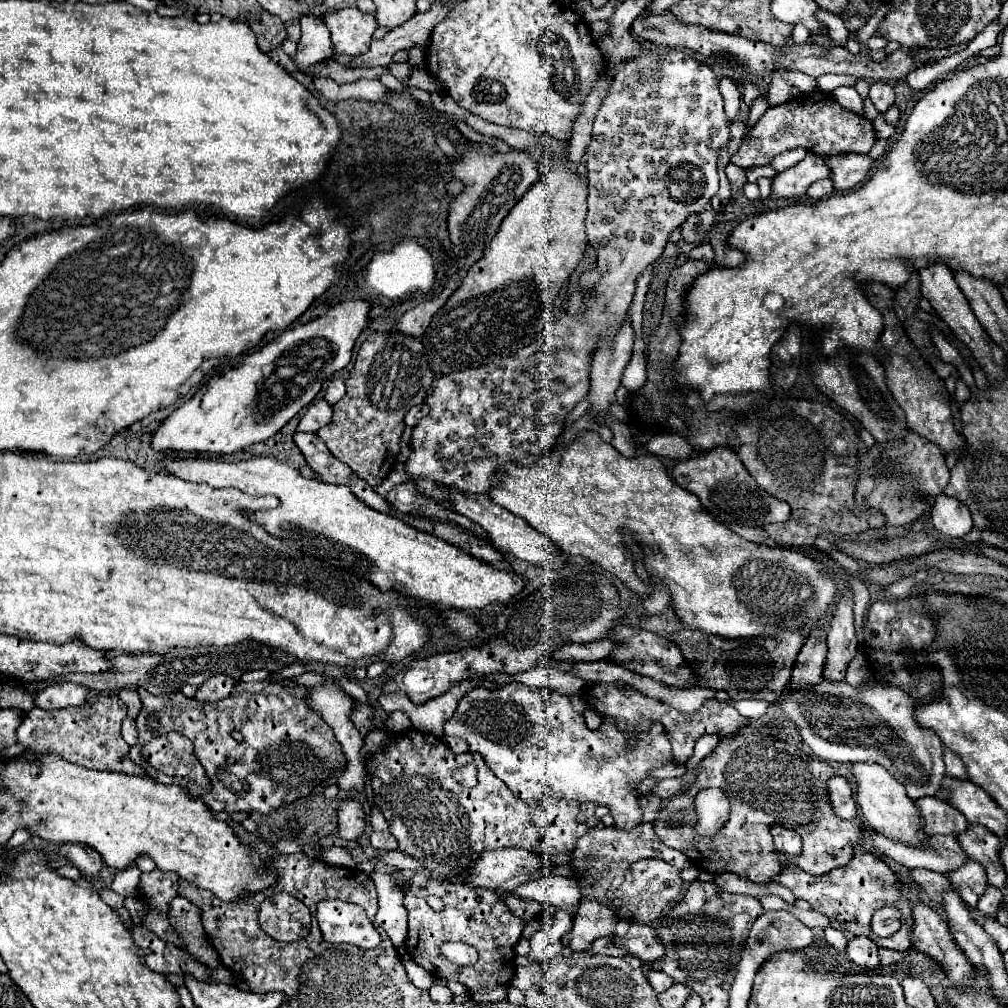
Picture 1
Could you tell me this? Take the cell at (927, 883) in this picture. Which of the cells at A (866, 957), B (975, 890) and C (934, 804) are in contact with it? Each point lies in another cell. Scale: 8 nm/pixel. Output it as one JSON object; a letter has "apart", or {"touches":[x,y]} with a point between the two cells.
{"A":"apart","B":{"touches":[949,880]},"C":"apart"}

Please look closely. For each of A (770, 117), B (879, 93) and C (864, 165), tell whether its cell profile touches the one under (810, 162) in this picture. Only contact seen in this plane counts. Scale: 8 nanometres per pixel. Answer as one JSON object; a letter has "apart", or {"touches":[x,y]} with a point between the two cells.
{"A":{"touches":[816,154]},"B":"apart","C":{"touches":[828,167]}}

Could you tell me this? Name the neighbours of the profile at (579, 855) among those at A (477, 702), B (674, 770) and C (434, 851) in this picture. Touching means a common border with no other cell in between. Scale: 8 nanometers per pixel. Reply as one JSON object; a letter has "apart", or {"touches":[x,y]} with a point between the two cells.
{"A":{"touches":[627,830]},"B":"apart","C":{"touches":[577,840]}}

